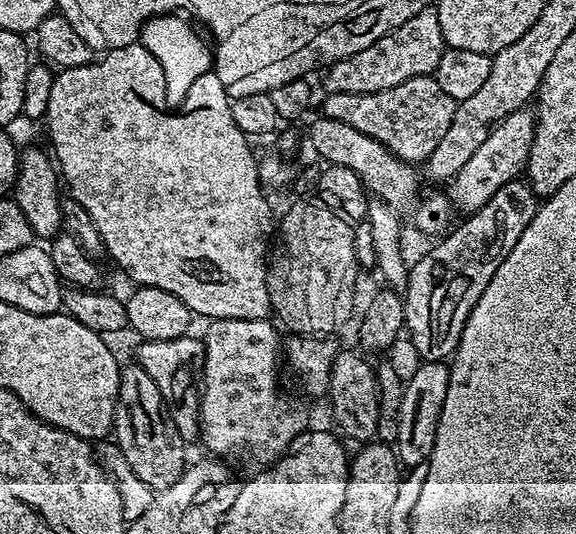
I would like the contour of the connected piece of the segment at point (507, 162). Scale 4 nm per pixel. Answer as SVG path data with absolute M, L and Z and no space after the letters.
M529 107L518 108L514 113L508 113L498 121L488 134L488 138L481 143L476 154L469 158L462 169L449 181L448 195L451 205L458 208L462 214L469 214L480 210L500 186L519 179L526 171L526 163L532 150L534 137L535 113Z

